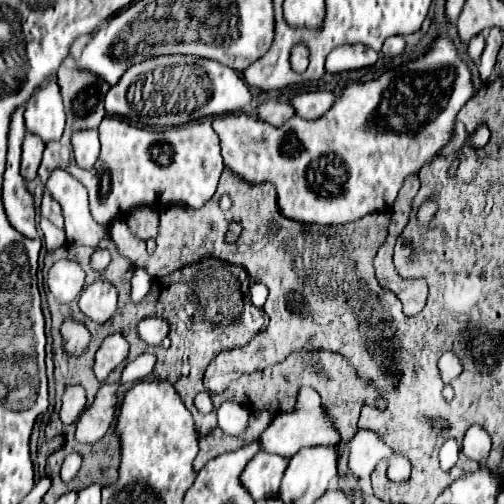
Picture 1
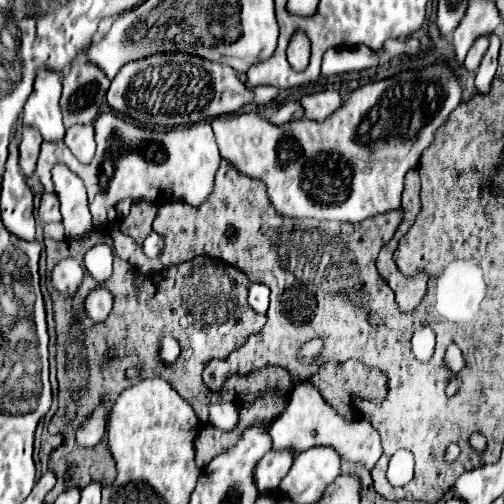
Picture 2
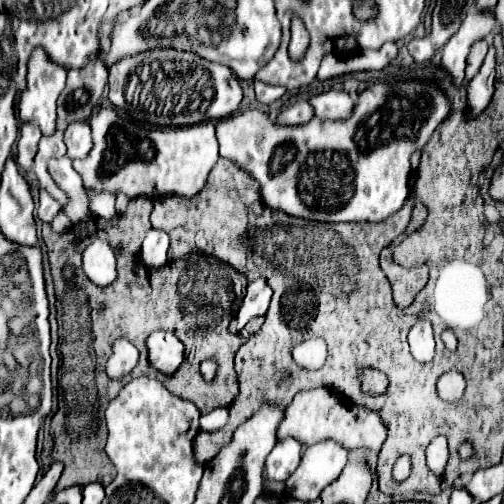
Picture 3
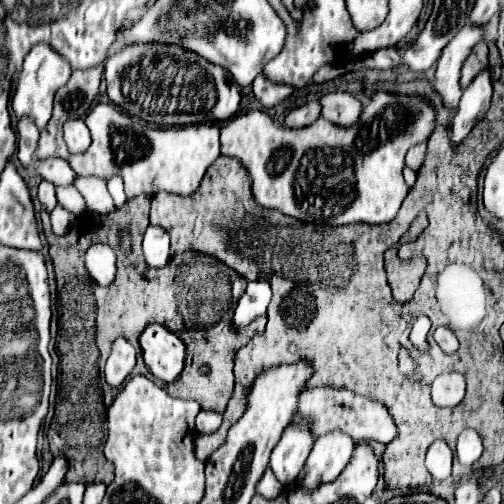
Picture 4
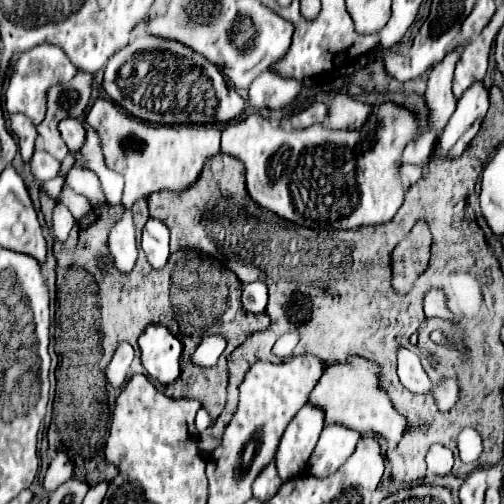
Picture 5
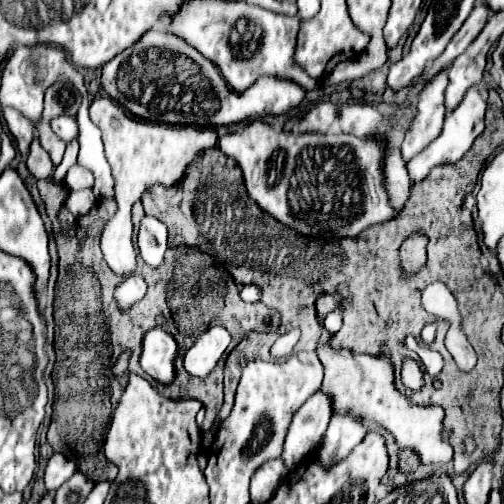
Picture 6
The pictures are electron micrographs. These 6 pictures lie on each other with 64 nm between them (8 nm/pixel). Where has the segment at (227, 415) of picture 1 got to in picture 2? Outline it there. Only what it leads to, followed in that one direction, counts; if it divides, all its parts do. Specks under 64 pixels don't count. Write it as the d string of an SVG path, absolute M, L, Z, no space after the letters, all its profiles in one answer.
M234 402L212 404L208 424L222 428L222 430L234 430L238 424L238 404L234 404Z

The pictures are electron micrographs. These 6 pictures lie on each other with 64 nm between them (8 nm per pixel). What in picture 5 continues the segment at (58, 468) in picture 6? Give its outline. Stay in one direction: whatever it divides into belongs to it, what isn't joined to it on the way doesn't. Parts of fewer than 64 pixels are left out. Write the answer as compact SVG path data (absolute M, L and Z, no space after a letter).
M60 452L52 462L50 462L50 466L48 466L48 470L46 470L46 476L44 476L44 482L42 482L42 488L46 490L46 492L54 492L60 484L64 484L66 480L70 480L70 476L72 476L72 462L70 462L70 458L64 454L64 452Z

